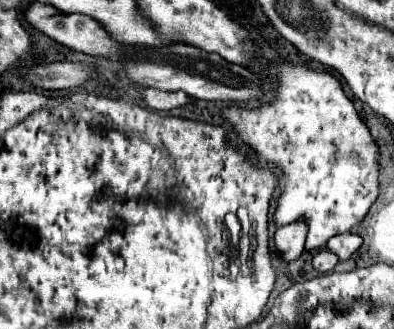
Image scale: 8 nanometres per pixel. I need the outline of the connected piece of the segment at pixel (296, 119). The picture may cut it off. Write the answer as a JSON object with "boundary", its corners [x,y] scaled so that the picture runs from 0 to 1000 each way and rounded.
{"boundary":[[[695,185],[678,210],[678,243],[695,255],[695,298],[683,316],[665,316],[645,334],[579,322],[566,337],[569,362],[586,377],[604,429],[629,435],[650,459],[655,489],[701,495],[721,514],[721,587],[701,635],[701,678],[726,684],[761,660],[782,672],[777,757],[807,757],[848,714],[888,702],[934,647],[939,623],[959,599],[959,447],[934,398],[934,386],[909,356],[893,307],[873,289],[863,252],[848,228],[827,216],[792,216],[766,198]]]}

